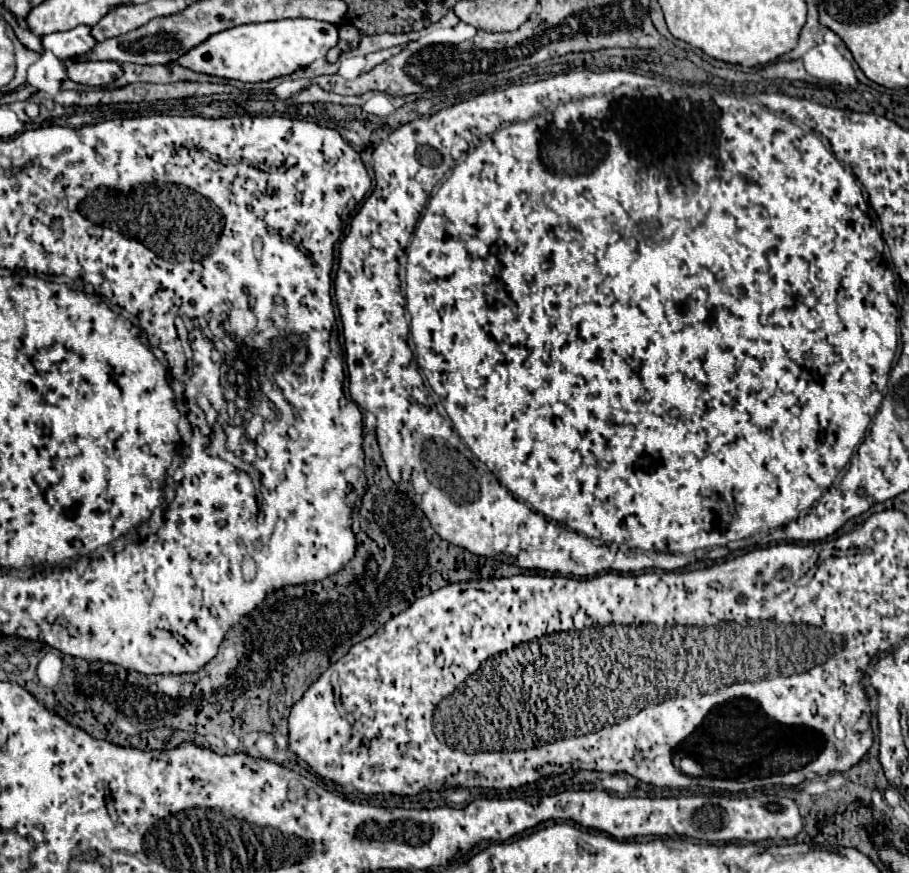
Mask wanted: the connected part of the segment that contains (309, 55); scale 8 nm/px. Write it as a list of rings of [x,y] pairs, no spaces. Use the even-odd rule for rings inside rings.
[[[292,18],[222,30],[218,34],[212,34],[206,42],[198,44],[194,50],[188,50],[176,62],[188,70],[204,72],[210,76],[232,78],[240,82],[262,82],[306,68],[314,60],[324,58],[326,52],[336,46],[336,42],[338,28],[334,24],[308,18]]]

